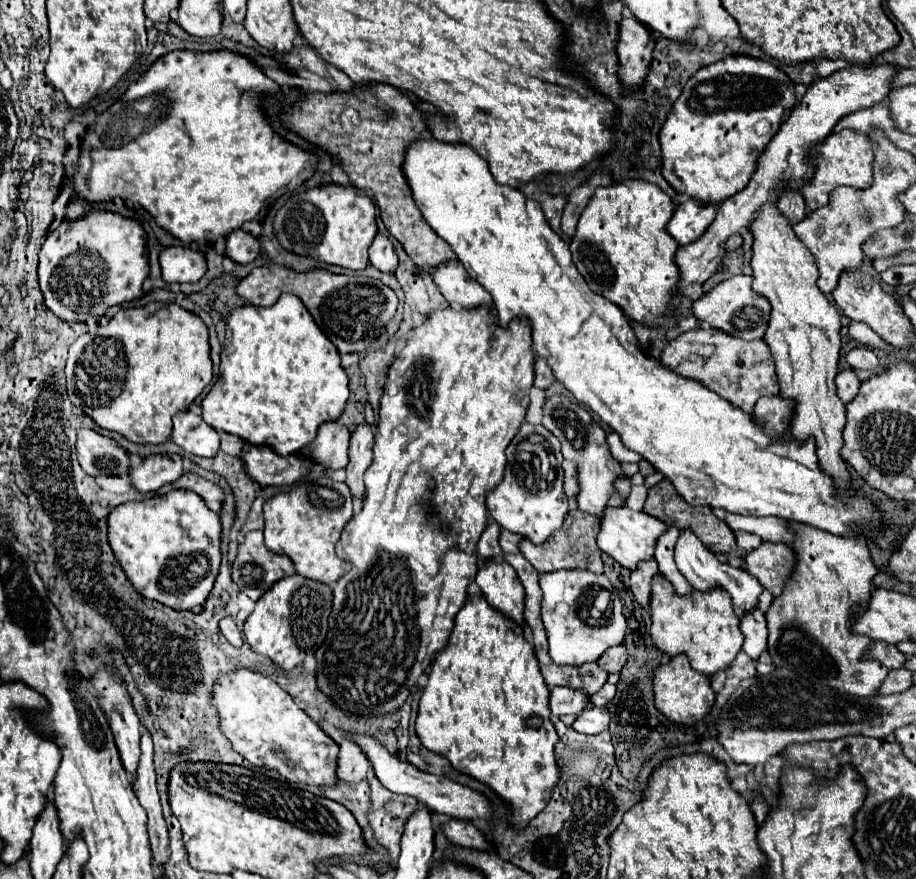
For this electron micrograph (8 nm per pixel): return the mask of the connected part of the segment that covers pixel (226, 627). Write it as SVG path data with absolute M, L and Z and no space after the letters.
M232 617L220 619L218 627L220 627L222 635L228 639L228 643L232 643L234 647L242 647L242 635L240 635L240 631L238 631L238 627L236 627L236 623L234 623Z

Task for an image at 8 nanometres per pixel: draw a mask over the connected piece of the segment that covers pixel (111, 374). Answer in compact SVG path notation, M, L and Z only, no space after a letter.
M148 303L146 307L120 309L110 319L106 335L92 337L86 333L68 349L66 389L72 403L82 407L100 427L118 431L134 443L164 443L172 433L172 441L184 451L214 457L220 449L216 429L194 411L182 411L210 381L208 327L196 313L186 311L178 303Z

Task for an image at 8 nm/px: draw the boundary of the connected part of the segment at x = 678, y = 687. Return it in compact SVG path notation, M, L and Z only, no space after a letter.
M676 655L668 663L660 665L654 673L656 707L658 707L658 711L662 711L662 715L672 719L672 723L692 725L694 721L702 719L710 711L710 707L714 705L716 691L712 689L710 683L712 683L712 677L706 677L706 675L698 673L696 669L692 669L686 655Z

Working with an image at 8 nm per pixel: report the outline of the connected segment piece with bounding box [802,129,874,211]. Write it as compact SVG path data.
M844 129L840 133L832 133L824 143L818 147L816 157L816 177L808 187L802 189L802 195L808 203L808 209L814 211L828 203L830 191L840 185L850 185L856 189L866 189L872 185L872 159L874 159L874 143L868 133L858 133L852 129Z

